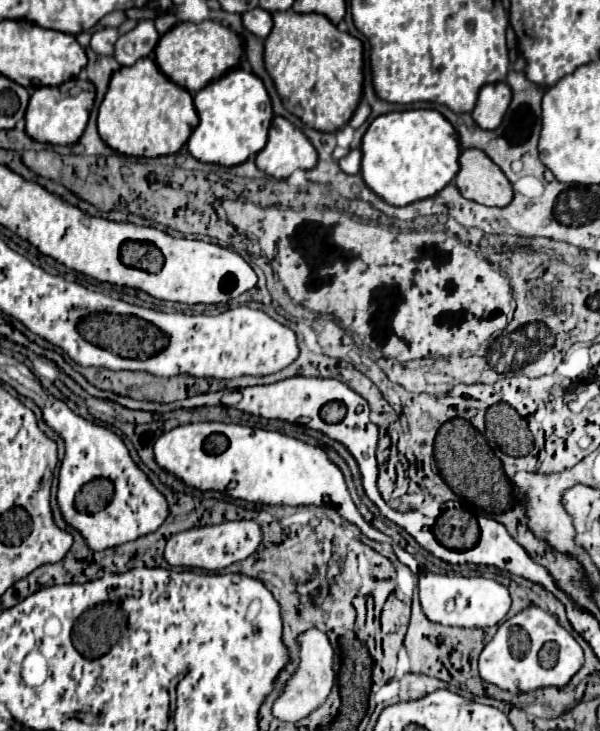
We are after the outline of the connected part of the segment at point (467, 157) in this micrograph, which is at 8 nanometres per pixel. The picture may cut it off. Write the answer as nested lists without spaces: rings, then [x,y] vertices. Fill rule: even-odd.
[[[480,150],[460,152],[460,170],[454,178],[460,194],[484,206],[506,206],[512,200],[512,184],[500,168]]]

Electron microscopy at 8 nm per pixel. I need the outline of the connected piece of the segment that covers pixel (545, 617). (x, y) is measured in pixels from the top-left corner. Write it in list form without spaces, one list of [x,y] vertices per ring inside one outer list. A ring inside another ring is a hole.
[[[528,606],[520,610],[516,616],[510,620],[502,622],[498,626],[498,632],[494,638],[484,646],[480,654],[480,676],[482,680],[496,684],[502,690],[510,692],[532,692],[542,686],[564,686],[568,680],[580,670],[584,664],[584,652],[576,638],[564,630],[558,622],[558,618],[550,612],[544,612],[538,606]],[[554,640],[560,646],[560,656],[558,664],[554,668],[542,668],[538,662],[538,650],[542,648],[544,642]]]

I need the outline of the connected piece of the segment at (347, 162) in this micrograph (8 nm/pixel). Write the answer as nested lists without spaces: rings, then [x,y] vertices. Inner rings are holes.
[[[354,148],[354,150],[350,150],[344,158],[338,160],[338,166],[340,166],[344,172],[348,172],[348,174],[358,174],[358,172],[360,172],[360,158],[362,158],[360,150]]]

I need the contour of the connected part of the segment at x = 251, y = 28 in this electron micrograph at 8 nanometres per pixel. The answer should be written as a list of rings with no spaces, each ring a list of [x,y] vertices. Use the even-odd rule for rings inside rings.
[[[254,8],[254,10],[248,10],[242,14],[242,24],[248,32],[252,32],[260,38],[266,38],[272,30],[272,14],[262,8]]]

